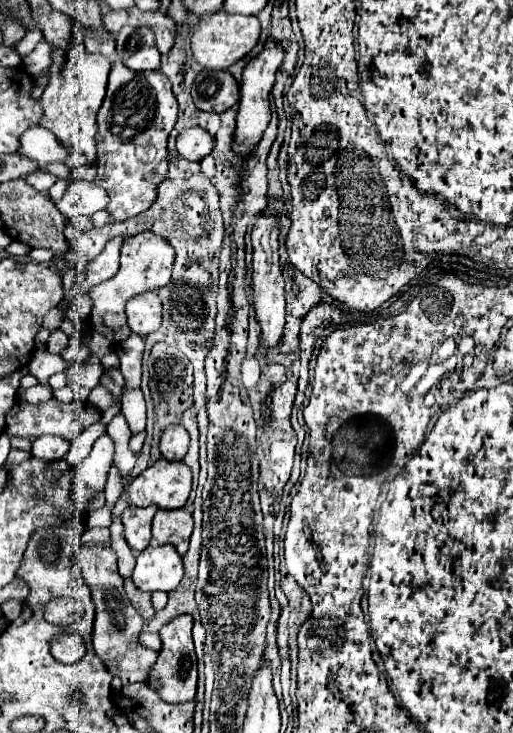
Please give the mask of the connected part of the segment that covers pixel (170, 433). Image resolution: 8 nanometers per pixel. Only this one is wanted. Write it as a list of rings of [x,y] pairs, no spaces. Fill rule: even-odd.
[[[182,425],[166,427],[164,433],[162,433],[162,439],[160,439],[162,457],[166,457],[166,459],[184,459],[186,451],[188,451],[188,443],[190,443],[188,431]]]

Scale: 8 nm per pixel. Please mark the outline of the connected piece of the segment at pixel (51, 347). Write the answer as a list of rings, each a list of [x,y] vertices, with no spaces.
[[[62,329],[52,331],[50,337],[48,337],[48,341],[46,341],[48,351],[50,351],[50,353],[56,353],[56,355],[60,355],[60,353],[66,349],[66,345],[68,345],[68,335],[66,335]]]

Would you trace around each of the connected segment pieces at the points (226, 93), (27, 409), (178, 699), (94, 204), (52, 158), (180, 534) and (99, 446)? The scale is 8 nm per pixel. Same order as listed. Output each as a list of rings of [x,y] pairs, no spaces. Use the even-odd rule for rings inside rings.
[[[202,69],[192,85],[192,99],[200,111],[222,113],[238,103],[240,85],[228,71]]]
[[[46,401],[46,403],[40,403],[40,405],[30,405],[30,403],[14,403],[14,407],[8,411],[8,415],[5,416],[4,431],[8,433],[10,437],[40,437],[42,435],[58,435],[58,437],[64,437],[68,441],[72,441],[74,437],[78,437],[86,427],[90,427],[92,423],[96,423],[100,419],[100,411],[96,411],[96,407],[92,405],[84,405],[82,411],[62,411],[62,405],[56,403],[56,401]]]
[[[178,615],[170,625],[164,625],[160,631],[162,649],[156,663],[148,673],[148,687],[152,687],[168,703],[188,703],[196,697],[196,653],[192,643],[192,615]]]
[[[72,181],[64,193],[64,199],[56,207],[66,219],[76,215],[94,215],[108,205],[108,195],[92,181]]]
[[[32,125],[20,135],[18,153],[30,161],[36,161],[42,171],[46,171],[48,163],[62,163],[66,159],[66,151],[58,139],[40,125]]]
[[[158,509],[152,521],[152,535],[156,543],[172,543],[180,555],[188,551],[188,541],[194,521],[188,509]]]
[[[104,433],[96,439],[90,455],[76,467],[76,479],[72,479],[72,499],[76,499],[76,503],[86,503],[92,493],[104,489],[112,455],[114,441]]]

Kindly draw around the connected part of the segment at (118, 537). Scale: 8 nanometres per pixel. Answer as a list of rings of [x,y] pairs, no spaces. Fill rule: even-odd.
[[[111,515],[111,526],[109,527],[111,532],[111,547],[118,557],[118,571],[120,575],[125,579],[132,576],[136,564],[136,557],[133,555],[130,546],[124,539],[123,525],[120,517]]]

